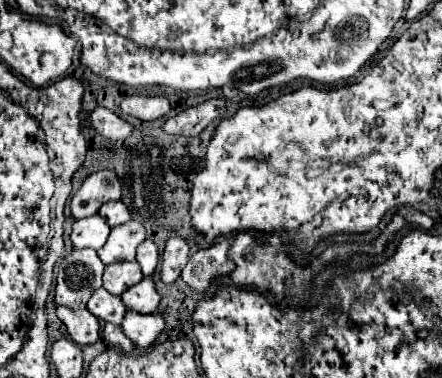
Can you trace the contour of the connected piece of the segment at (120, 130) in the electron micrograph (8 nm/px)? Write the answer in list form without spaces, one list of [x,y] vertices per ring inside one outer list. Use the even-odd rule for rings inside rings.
[[[98,106],[92,114],[90,114],[90,126],[104,138],[108,140],[124,140],[134,128],[132,124],[128,124],[126,120],[122,120],[120,116],[116,116],[112,110]]]

